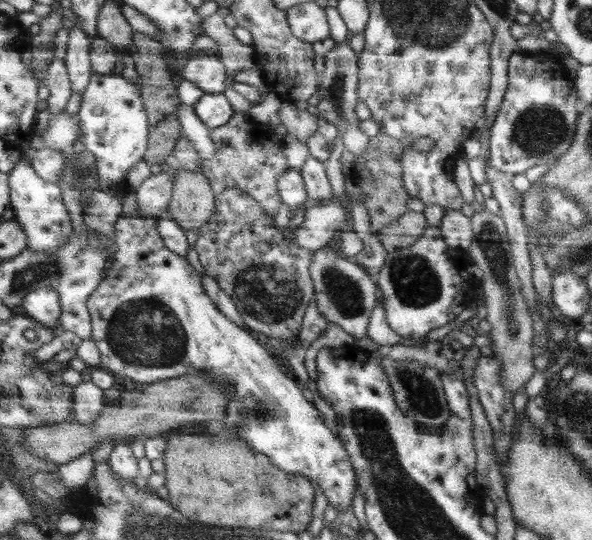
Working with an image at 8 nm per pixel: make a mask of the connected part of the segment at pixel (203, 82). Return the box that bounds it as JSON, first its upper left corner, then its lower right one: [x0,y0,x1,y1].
[183,52,227,93]

